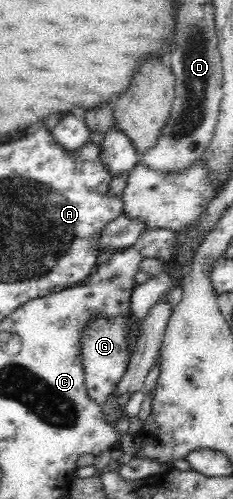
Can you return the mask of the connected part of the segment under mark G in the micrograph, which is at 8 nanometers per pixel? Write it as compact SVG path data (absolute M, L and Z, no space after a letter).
M98 318L83 331L81 342L83 345L83 366L85 367L85 384L90 398L101 406L115 391L117 383L127 369L128 341L130 341L130 327L134 323L132 318Z

